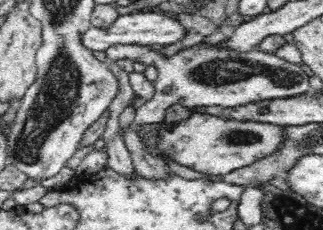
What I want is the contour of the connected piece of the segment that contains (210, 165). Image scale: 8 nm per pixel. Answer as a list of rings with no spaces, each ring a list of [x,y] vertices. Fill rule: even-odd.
[[[191,114],[188,120],[177,125],[162,126],[159,130],[162,152],[203,176],[222,176],[275,155],[285,144],[287,127],[267,122],[239,122],[225,120],[211,114]]]

